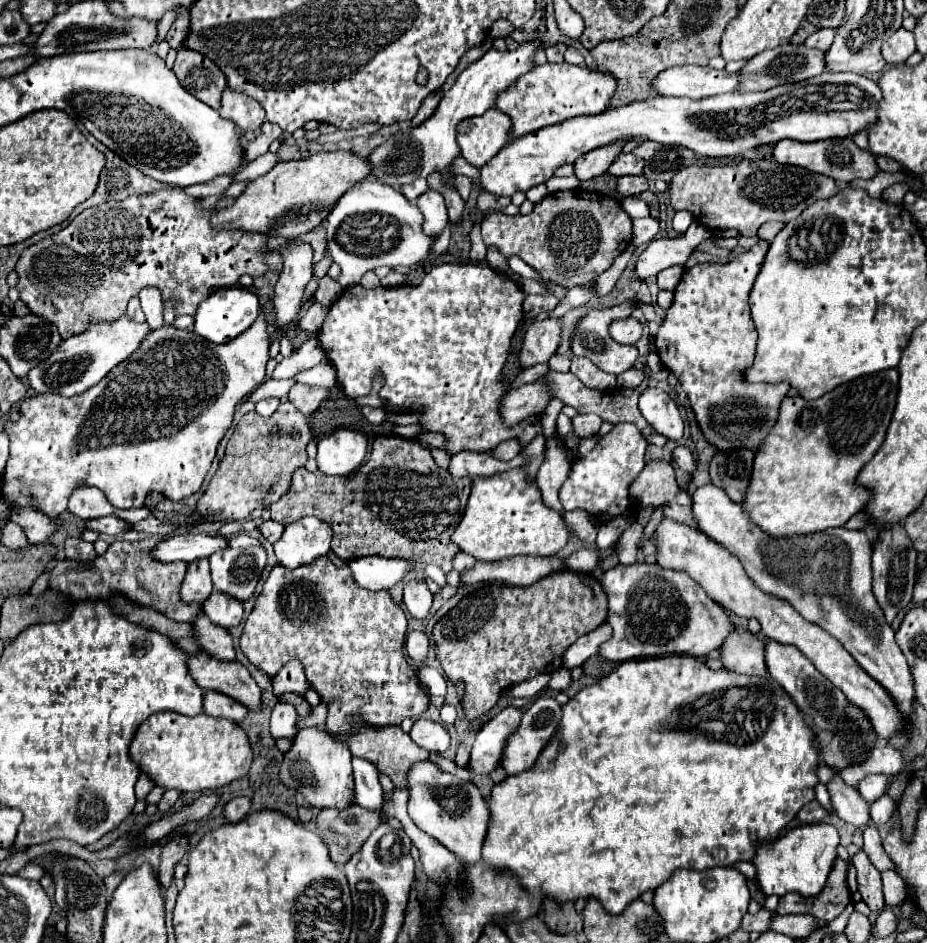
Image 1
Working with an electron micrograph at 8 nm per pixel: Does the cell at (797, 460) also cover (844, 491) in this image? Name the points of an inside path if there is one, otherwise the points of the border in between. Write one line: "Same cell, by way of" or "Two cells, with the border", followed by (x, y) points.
Same cell, by way of (820, 474)

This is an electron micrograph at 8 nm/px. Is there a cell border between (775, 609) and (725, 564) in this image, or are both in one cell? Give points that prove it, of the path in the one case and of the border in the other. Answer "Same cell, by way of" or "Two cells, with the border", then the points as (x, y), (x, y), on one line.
Same cell, by way of (770, 603)

